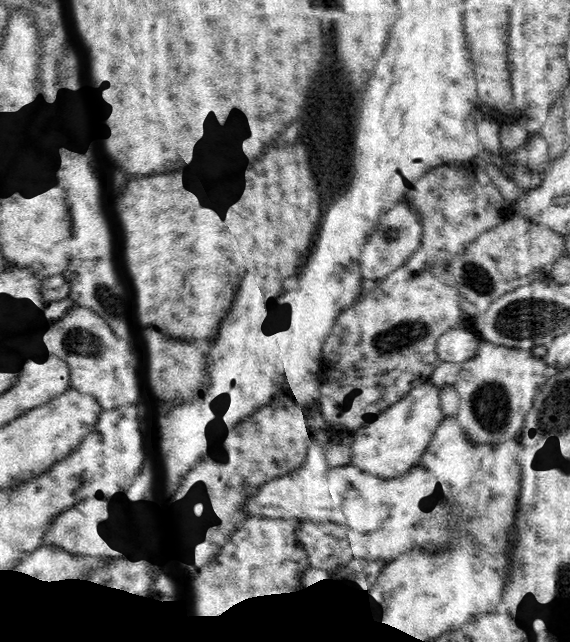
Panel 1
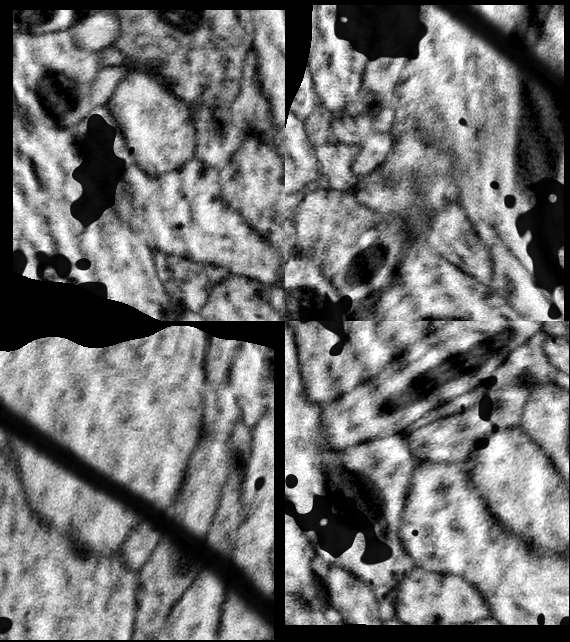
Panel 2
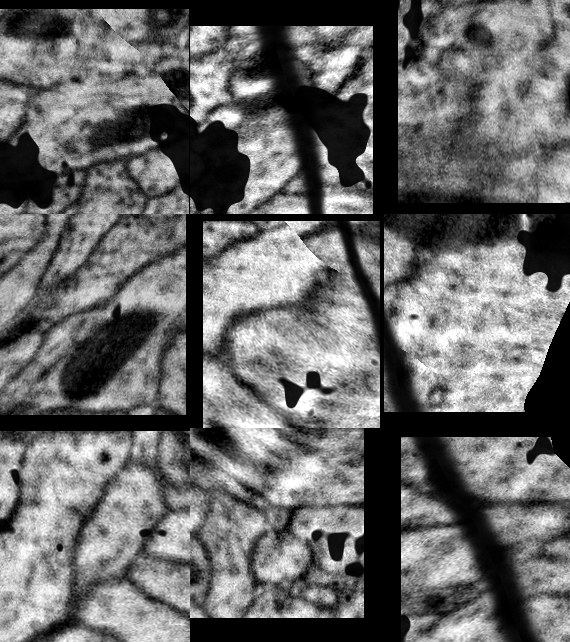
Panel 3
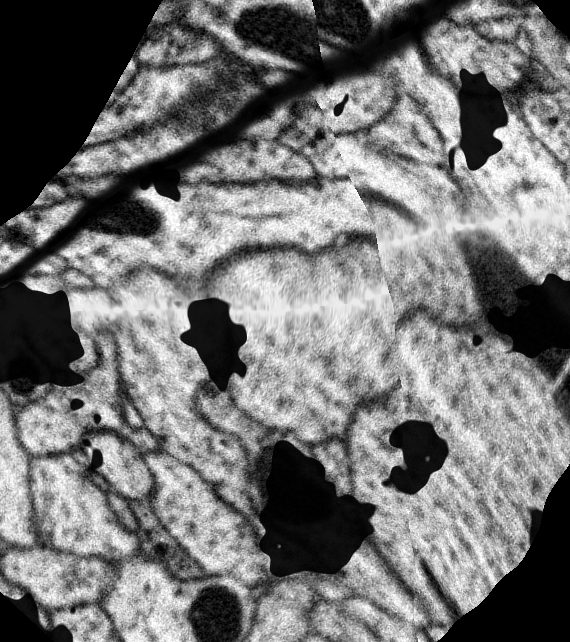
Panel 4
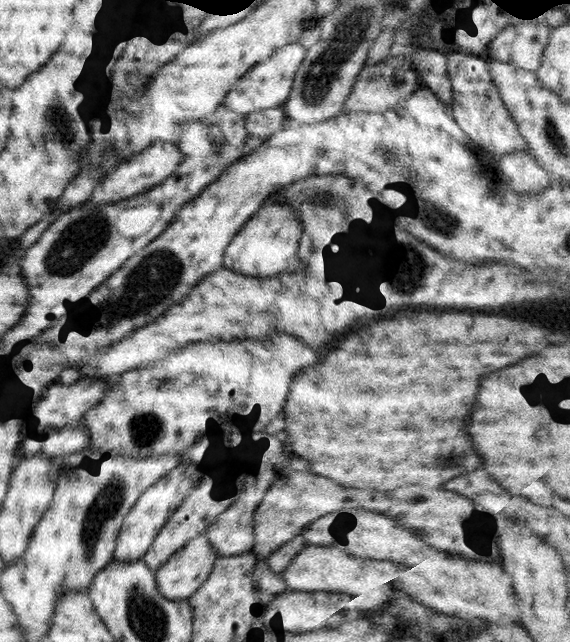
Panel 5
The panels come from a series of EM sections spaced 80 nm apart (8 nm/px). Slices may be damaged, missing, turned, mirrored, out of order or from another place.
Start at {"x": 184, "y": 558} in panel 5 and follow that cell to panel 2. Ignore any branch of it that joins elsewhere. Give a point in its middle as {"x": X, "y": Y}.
{"x": 550, "y": 410}

